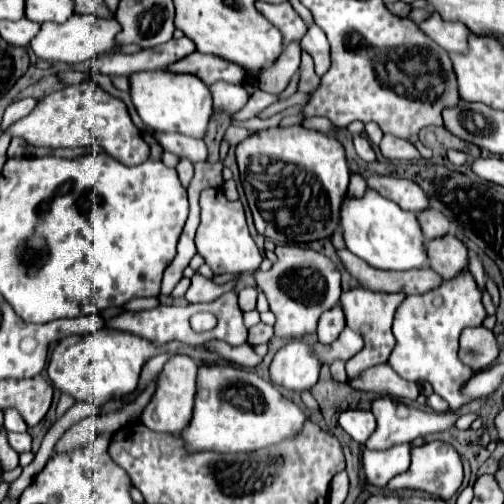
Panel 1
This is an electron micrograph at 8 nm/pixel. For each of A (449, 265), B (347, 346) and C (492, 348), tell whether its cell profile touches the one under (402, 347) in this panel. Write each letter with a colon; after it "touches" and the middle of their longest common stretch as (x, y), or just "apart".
A: touches (456, 276)
B: apart
C: touches (459, 347)

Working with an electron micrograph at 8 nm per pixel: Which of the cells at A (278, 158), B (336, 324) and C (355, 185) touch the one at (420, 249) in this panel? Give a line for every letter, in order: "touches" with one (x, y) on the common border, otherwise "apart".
A: touches (340, 211)
B: apart
C: touches (355, 197)

